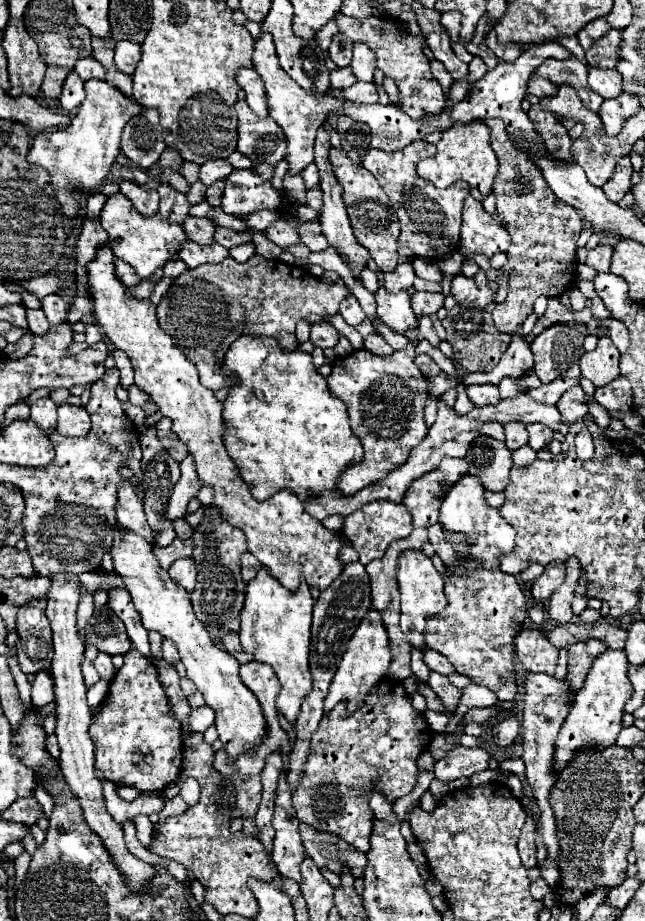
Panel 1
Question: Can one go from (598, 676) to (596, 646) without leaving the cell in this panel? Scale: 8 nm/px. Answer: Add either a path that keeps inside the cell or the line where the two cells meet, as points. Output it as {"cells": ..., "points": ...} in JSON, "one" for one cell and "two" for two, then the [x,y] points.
{"cells":"two","points":[[570,702],[575,700],[576,694],[583,688],[593,661],[602,652],[605,652],[607,647]]}

